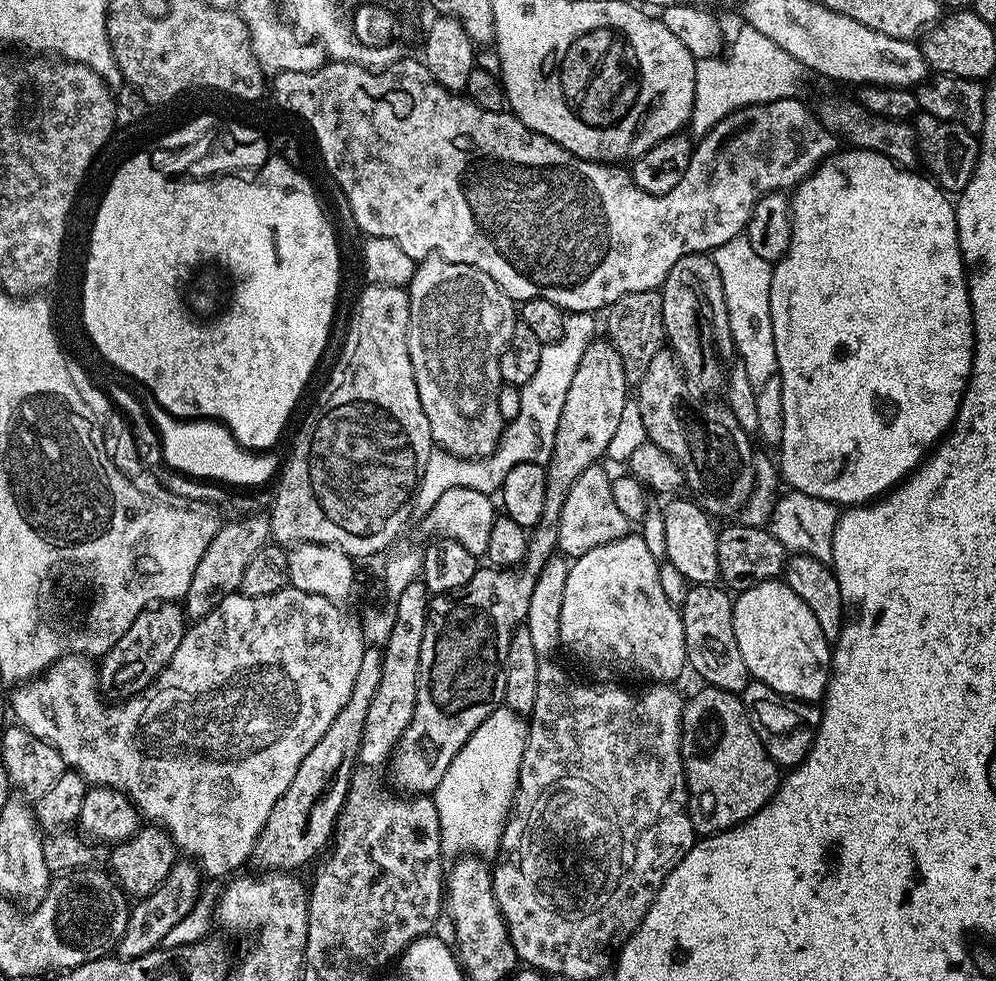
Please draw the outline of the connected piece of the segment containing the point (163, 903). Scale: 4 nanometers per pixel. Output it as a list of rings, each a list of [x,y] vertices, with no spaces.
[[[184,858],[173,864],[170,874],[159,887],[151,895],[139,899],[129,911],[126,934],[120,939],[117,955],[121,959],[132,959],[155,951],[163,943],[166,934],[199,903],[200,876],[199,867],[189,859]]]

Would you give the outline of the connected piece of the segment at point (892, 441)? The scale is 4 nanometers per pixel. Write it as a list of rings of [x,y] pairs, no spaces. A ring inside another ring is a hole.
[[[849,147],[847,151],[833,152],[791,193],[792,241],[784,257],[775,261],[772,270],[770,322],[774,330],[778,375],[782,378],[784,425],[782,442],[778,445],[778,469],[783,483],[788,483],[791,491],[810,494],[837,506],[863,506],[883,497],[915,472],[933,451],[937,441],[952,427],[968,388],[968,379],[972,376],[976,335],[972,325],[972,303],[968,297],[964,255],[960,252],[956,229],[956,210],[949,193],[935,179],[927,175],[919,176],[916,170],[901,168],[882,154],[854,147]]]

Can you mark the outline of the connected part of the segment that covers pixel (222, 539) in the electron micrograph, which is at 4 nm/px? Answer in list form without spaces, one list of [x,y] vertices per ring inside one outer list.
[[[267,515],[247,516],[226,523],[220,527],[218,534],[206,546],[206,554],[202,554],[202,562],[198,562],[198,570],[194,570],[194,578],[190,578],[190,590],[186,597],[186,612],[193,621],[201,620],[222,598],[233,595],[242,582],[242,574],[246,571],[246,562],[258,554],[264,545],[269,543],[272,535],[272,521]]]

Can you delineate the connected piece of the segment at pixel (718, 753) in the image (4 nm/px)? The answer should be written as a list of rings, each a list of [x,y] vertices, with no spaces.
[[[704,686],[701,689],[684,706],[684,717],[680,719],[680,757],[687,792],[686,807],[692,826],[697,833],[715,834],[749,820],[755,812],[762,810],[780,787],[782,772],[762,746],[746,714],[743,699],[737,693],[723,692],[721,688]]]

